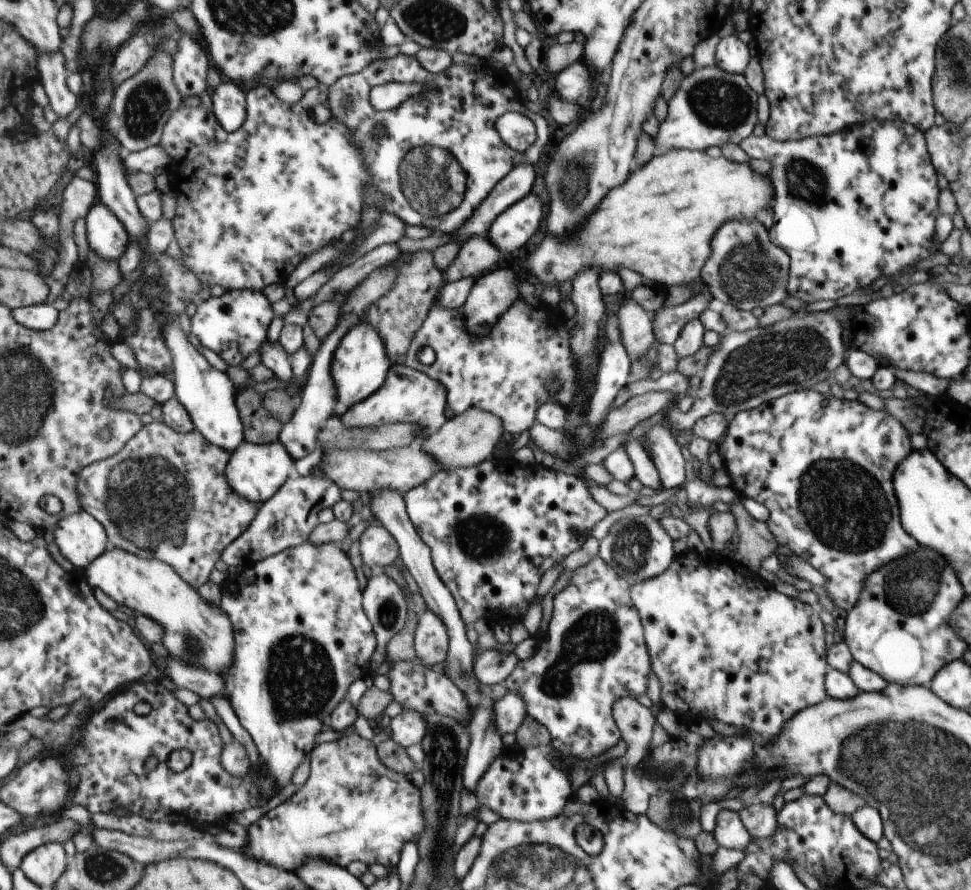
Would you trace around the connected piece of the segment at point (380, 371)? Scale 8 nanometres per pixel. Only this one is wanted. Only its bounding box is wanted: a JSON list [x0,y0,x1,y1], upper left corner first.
[331,322,391,410]

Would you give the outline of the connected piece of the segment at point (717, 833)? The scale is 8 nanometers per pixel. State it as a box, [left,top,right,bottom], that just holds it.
[711,809,751,850]

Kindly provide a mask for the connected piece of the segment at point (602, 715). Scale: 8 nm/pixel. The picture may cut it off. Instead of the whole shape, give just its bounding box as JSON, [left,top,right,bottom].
[500,556,649,760]

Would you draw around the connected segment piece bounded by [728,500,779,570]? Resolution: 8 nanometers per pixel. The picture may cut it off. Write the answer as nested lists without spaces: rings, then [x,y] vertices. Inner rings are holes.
[[[741,500],[728,505],[739,537],[734,563],[747,566],[749,570],[758,570],[761,560],[773,555],[779,544],[765,523],[749,516]]]

